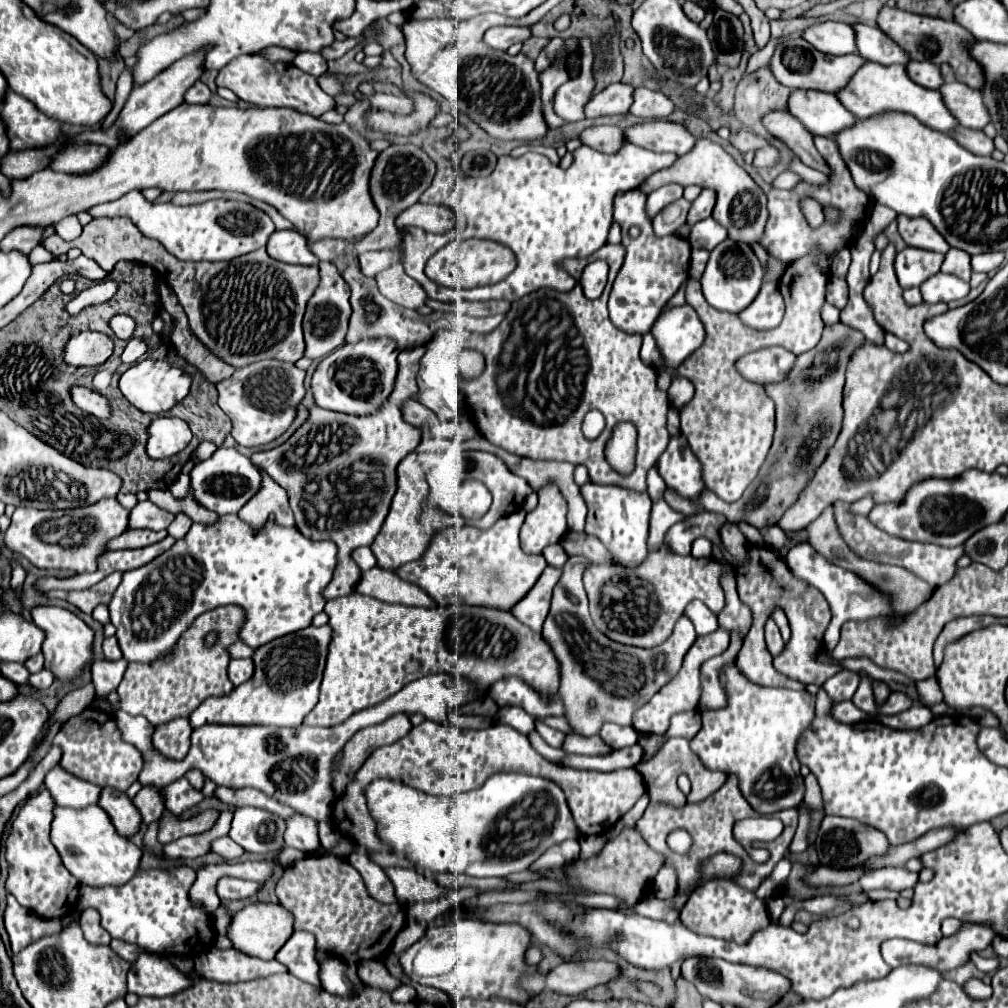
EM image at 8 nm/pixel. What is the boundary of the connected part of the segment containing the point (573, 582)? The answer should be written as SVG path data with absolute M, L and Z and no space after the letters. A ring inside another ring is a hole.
M572 556L564 564L564 574L554 588L552 606L542 626L542 636L552 644L562 664L560 700L564 702L564 716L572 728L572 734L594 736L604 722L618 726L630 726L630 714L644 706L672 676L678 674L682 658L696 640L692 622L682 616L668 640L656 648L632 648L618 644L598 632L588 614L588 598L582 584L588 558ZM594 700L594 706L588 706Z

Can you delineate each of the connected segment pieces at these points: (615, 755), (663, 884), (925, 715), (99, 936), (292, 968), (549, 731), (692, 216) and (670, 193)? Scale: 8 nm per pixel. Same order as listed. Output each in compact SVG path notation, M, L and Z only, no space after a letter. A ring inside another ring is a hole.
M640 744L626 746L622 750L614 750L608 756L578 756L566 754L560 764L568 768L592 768L592 770L618 770L618 768L634 768L644 758L644 748Z
M662 866L654 880L654 896L658 898L673 898L677 888L676 870L672 866Z
M914 704L908 710L904 710L904 714L896 714L896 716L876 716L876 720L880 720L882 724L890 726L890 728L920 728L924 724L928 724L932 720L932 712L922 706L922 704Z
M86 908L82 910L80 914L80 928L84 932L84 938L90 942L90 944L110 944L110 934L102 930L100 926L100 914L98 910L92 910L92 908Z
M294 932L288 942L296 942L292 946L286 946L278 950L278 960L288 968L290 974L296 978L320 986L318 978L318 962L316 962L316 948L314 948L314 934L312 932Z
M536 722L536 730L538 730L540 736L546 740L548 746L552 746L552 748L562 748L562 742L564 742L564 738L566 738L564 732L554 730L554 728L550 728L550 726L542 724L542 722Z
M702 190L702 194L692 202L692 208L688 212L688 224L694 226L696 222L712 216L716 204L716 192L714 190Z
M666 184L658 190L654 190L652 194L648 194L646 200L646 210L648 210L648 218L652 220L662 208L666 208L668 204L676 202L682 198L682 186L680 184Z

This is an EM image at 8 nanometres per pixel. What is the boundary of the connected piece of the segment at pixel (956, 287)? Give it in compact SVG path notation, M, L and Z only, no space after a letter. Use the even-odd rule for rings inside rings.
M938 272L920 286L920 292L924 304L952 302L952 300L962 300L970 292L970 284L950 274Z

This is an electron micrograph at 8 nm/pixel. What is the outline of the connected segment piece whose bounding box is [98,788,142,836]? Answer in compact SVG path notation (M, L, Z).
M102 788L98 806L106 810L106 814L110 816L114 828L122 836L134 836L138 832L140 822L142 822L140 812L134 808L132 800L126 794L120 794L118 790Z

